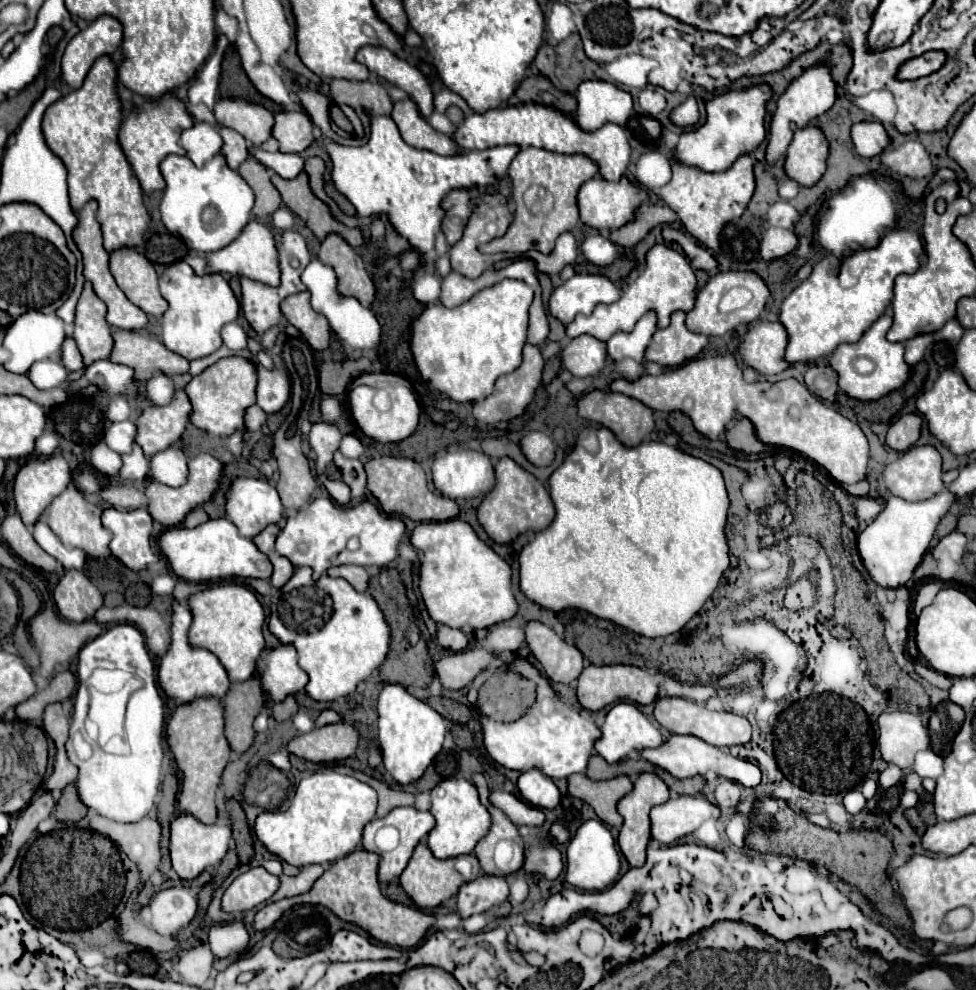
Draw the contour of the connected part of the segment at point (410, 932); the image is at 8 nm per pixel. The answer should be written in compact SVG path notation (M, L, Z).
M356 850L356 852L336 860L322 874L322 878L318 878L318 882L314 882L310 892L266 904L262 910L256 912L252 926L256 930L268 930L288 908L292 908L296 904L322 904L322 906L330 908L338 918L360 926L372 938L380 940L388 946L400 946L400 948L418 946L422 942L422 938L426 936L428 928L432 928L432 924L436 922L436 918L432 914L418 910L418 908L410 908L410 906L396 904L396 902L388 900L380 892L380 886L378 886L378 862L380 862L380 858L368 850Z

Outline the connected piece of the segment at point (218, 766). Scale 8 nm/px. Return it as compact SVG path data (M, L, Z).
M198 698L190 704L178 706L166 726L166 740L170 750L174 752L180 770L188 770L178 796L178 806L186 814L198 818L202 824L214 824L218 816L214 792L220 784L222 770L230 758L230 746L224 738L224 714L220 702L214 698Z

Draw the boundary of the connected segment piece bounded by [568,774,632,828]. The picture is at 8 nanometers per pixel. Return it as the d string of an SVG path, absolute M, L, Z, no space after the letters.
M586 774L568 776L568 792L588 802L598 818L614 828L622 826L622 816L616 812L616 802L632 790L628 776L616 776L610 780L590 780Z

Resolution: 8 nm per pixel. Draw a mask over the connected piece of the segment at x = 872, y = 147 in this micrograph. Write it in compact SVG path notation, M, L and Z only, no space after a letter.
M860 122L854 124L854 146L856 152L864 158L880 154L890 144L886 130L878 122Z

